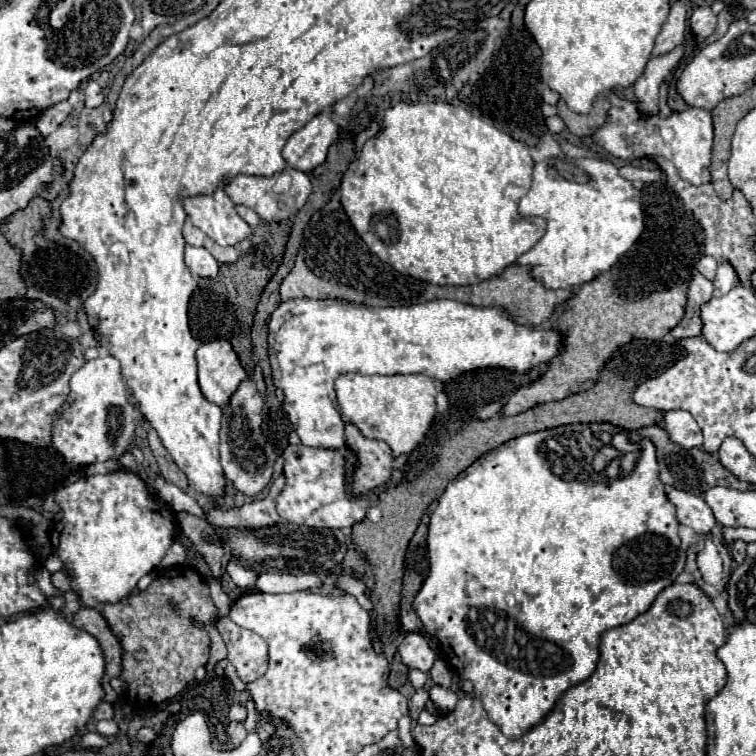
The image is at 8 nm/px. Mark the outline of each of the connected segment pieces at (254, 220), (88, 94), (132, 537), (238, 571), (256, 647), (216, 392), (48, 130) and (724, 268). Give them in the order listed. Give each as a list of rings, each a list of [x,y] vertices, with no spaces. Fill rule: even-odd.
[[[237,205],[235,209],[237,209],[237,213],[241,215],[243,221],[247,221],[247,223],[253,225],[253,227],[259,225],[259,215],[257,215],[253,209],[249,209],[249,207],[245,207],[245,205]]]
[[[89,81],[85,87],[85,105],[99,107],[101,103],[103,103],[103,89],[95,81]]]
[[[115,471],[104,475],[85,475],[77,483],[71,483],[57,491],[57,505],[63,509],[61,521],[57,521],[51,543],[53,555],[63,561],[63,571],[71,579],[71,589],[79,595],[81,605],[85,607],[101,607],[103,603],[119,603],[129,597],[137,587],[137,581],[153,571],[169,545],[175,539],[175,515],[169,513],[167,507],[153,501],[147,485],[129,471]]]
[[[231,561],[229,565],[227,565],[227,573],[229,573],[229,577],[235,581],[235,585],[237,587],[241,587],[241,589],[247,589],[247,587],[251,587],[253,585],[253,581],[255,581],[255,571],[249,571],[249,569],[245,569],[239,561]]]
[[[227,617],[217,619],[217,629],[229,649],[229,663],[237,669],[243,683],[259,679],[267,669],[267,645],[265,639],[253,631],[241,629]]]
[[[217,339],[205,343],[197,351],[199,387],[207,401],[223,407],[247,377],[229,341]]]
[[[61,101],[61,103],[57,103],[57,105],[51,105],[49,109],[45,109],[45,111],[37,117],[35,127],[37,127],[37,131],[39,131],[43,137],[47,137],[47,135],[51,135],[51,133],[67,119],[69,113],[71,113],[71,105],[69,105],[67,101]]]
[[[723,261],[723,263],[719,263],[719,267],[717,267],[717,273],[715,273],[715,279],[713,279],[713,285],[715,285],[715,291],[713,291],[713,295],[717,295],[717,297],[721,297],[721,295],[725,295],[733,285],[737,283],[737,275],[735,275],[735,269],[727,263],[727,261]]]

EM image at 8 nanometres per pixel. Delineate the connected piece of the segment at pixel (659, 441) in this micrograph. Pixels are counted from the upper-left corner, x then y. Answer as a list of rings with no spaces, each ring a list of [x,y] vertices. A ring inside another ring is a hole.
[[[651,425],[641,427],[637,433],[653,441],[659,461],[659,479],[663,481],[663,485],[683,489],[695,495],[701,495],[703,489],[707,489],[705,479],[701,477],[701,471],[697,469],[689,451],[673,443],[665,429]]]

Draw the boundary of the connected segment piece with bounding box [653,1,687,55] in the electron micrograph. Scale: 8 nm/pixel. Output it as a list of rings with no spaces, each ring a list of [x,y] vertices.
[[[675,1],[671,5],[671,13],[669,13],[669,17],[667,17],[661,33],[655,39],[653,55],[667,53],[673,47],[681,45],[683,43],[683,37],[685,37],[685,27],[687,27],[687,11],[685,11],[685,5],[681,1]]]

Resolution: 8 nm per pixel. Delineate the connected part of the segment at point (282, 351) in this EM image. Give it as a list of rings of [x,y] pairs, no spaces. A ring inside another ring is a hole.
[[[289,299],[283,301],[269,321],[271,341],[268,346],[273,383],[283,389],[283,409],[289,423],[297,431],[299,439],[307,447],[341,449],[345,445],[343,419],[333,407],[335,389],[333,381],[341,373],[365,373],[365,375],[395,375],[395,373],[423,373],[439,381],[451,381],[459,373],[483,369],[483,367],[505,367],[517,373],[525,373],[535,365],[547,363],[557,355],[557,333],[553,329],[525,329],[513,325],[509,317],[501,317],[497,309],[477,309],[473,305],[461,305],[449,299],[435,299],[429,303],[418,303],[398,307],[367,307],[349,301],[315,301],[315,299]]]

